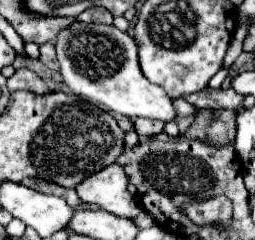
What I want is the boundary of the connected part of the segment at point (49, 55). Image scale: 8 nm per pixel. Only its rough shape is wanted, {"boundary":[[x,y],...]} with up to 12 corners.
{"boundary":[[54,43],[40,45],[38,57],[48,69],[58,71]]}

